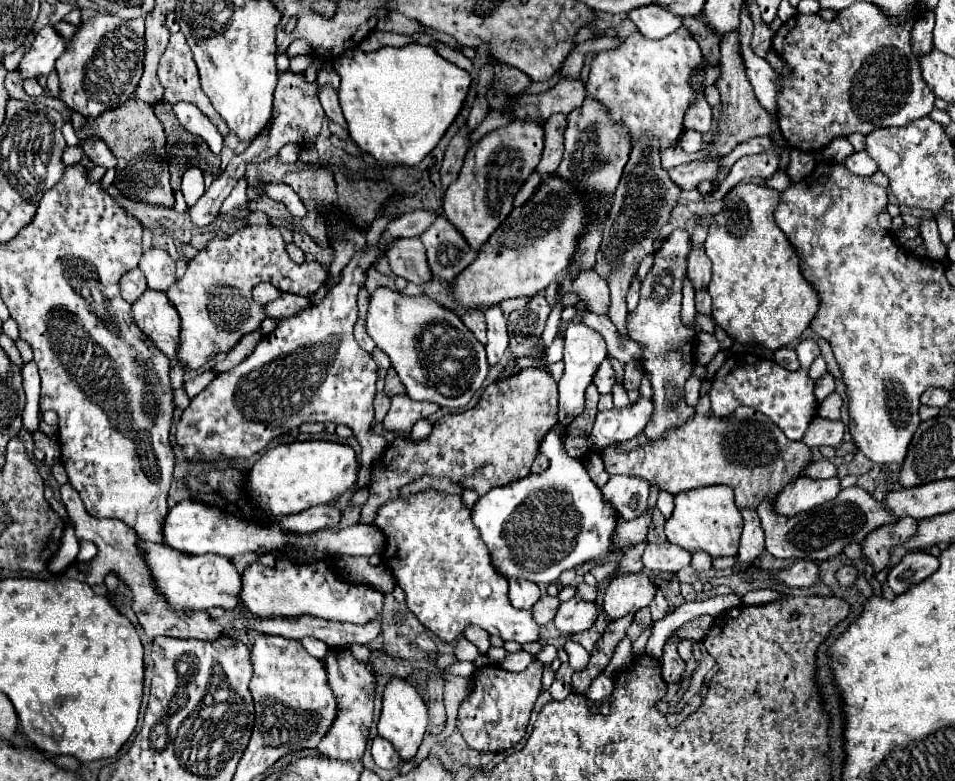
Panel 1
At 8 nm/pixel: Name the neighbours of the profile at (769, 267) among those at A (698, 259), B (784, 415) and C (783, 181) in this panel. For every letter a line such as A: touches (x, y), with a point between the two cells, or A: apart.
A: touches (711, 265)
B: touches (759, 354)
C: touches (770, 188)

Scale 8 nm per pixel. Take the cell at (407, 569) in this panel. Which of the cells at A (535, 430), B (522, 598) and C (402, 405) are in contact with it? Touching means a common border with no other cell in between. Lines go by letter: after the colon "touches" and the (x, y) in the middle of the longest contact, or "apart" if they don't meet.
A: touches (380, 506)
B: touches (510, 601)
C: apart

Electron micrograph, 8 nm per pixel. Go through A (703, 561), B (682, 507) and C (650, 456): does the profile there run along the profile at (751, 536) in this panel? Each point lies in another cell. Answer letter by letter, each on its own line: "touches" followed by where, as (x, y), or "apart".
A: apart
B: touches (741, 533)
C: touches (748, 508)

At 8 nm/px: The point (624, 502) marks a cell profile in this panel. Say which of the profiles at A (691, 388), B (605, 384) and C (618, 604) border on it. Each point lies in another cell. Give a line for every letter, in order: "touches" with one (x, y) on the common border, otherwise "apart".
A: apart
B: apart
C: apart

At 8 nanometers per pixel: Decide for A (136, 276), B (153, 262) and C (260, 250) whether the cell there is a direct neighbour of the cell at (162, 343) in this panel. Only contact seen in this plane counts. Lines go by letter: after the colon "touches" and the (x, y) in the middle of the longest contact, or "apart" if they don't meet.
A: touches (139, 296)
B: touches (156, 290)
C: touches (180, 322)

